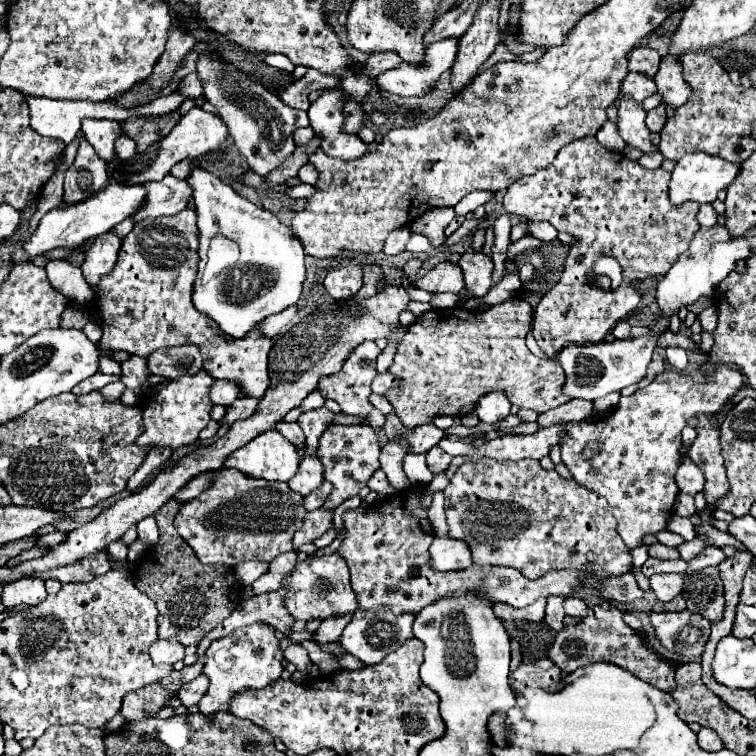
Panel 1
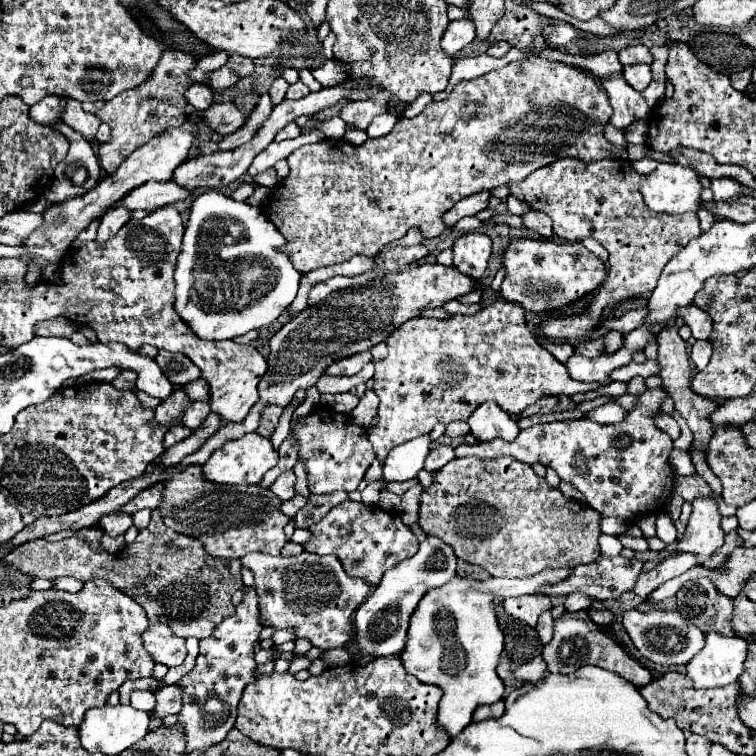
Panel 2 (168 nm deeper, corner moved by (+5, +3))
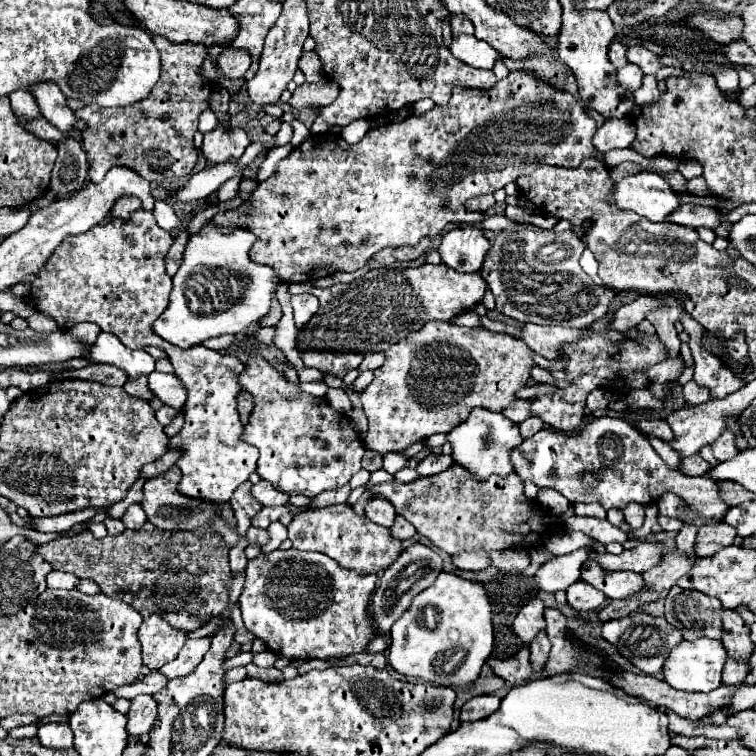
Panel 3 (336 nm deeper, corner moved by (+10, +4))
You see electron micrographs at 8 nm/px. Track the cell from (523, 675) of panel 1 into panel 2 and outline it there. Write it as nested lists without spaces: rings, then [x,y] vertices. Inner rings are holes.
[[[541,655],[533,657],[531,661],[519,665],[513,671],[513,675],[515,675],[515,679],[519,683],[539,683],[545,677],[545,673],[547,673],[547,665],[545,665],[545,661],[543,661]]]

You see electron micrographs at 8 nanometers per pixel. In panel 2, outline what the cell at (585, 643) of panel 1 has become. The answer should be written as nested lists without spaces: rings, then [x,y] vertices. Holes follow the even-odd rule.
[[[565,611],[559,619],[555,619],[553,631],[555,633],[553,633],[551,643],[543,647],[543,659],[551,673],[569,675],[569,673],[575,673],[583,665],[595,665],[595,667],[603,667],[607,671],[621,675],[623,679],[631,681],[637,687],[643,687],[653,681],[651,673],[645,667],[641,667],[633,657],[629,657],[629,653],[613,637],[609,637],[605,631],[601,631],[599,625],[589,621],[585,611],[575,611],[575,613]]]

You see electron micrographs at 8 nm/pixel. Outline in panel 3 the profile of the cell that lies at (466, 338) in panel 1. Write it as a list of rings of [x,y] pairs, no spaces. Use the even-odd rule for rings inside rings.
[[[426,322],[420,330],[410,332],[400,342],[392,344],[384,352],[386,360],[374,370],[374,380],[360,394],[362,410],[368,418],[368,434],[364,438],[366,450],[378,452],[380,456],[390,450],[406,450],[418,440],[424,440],[438,432],[450,432],[458,428],[470,414],[472,408],[482,406],[492,412],[502,412],[506,406],[516,402],[516,392],[526,388],[530,372],[536,366],[534,352],[512,334],[492,332],[486,328],[466,328],[452,322]]]

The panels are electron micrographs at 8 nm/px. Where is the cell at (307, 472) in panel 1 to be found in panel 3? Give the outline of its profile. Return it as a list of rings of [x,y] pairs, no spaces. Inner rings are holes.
[[[262,480],[258,484],[252,486],[252,496],[262,504],[262,506],[280,506],[280,504],[288,504],[288,494],[280,492],[278,488],[274,488],[270,482]]]

